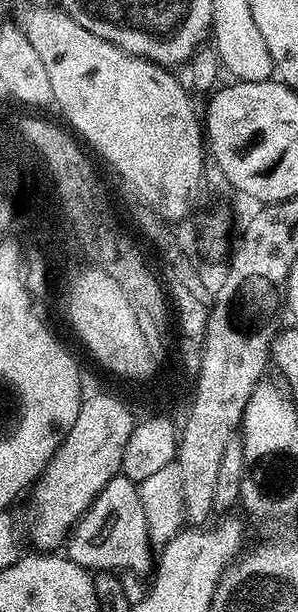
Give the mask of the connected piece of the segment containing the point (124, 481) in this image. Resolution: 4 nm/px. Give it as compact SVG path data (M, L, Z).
M122 474L108 481L91 509L77 522L66 550L73 562L87 570L108 572L122 568L136 574L152 570L154 550L149 540L149 529L146 528L139 487Z

